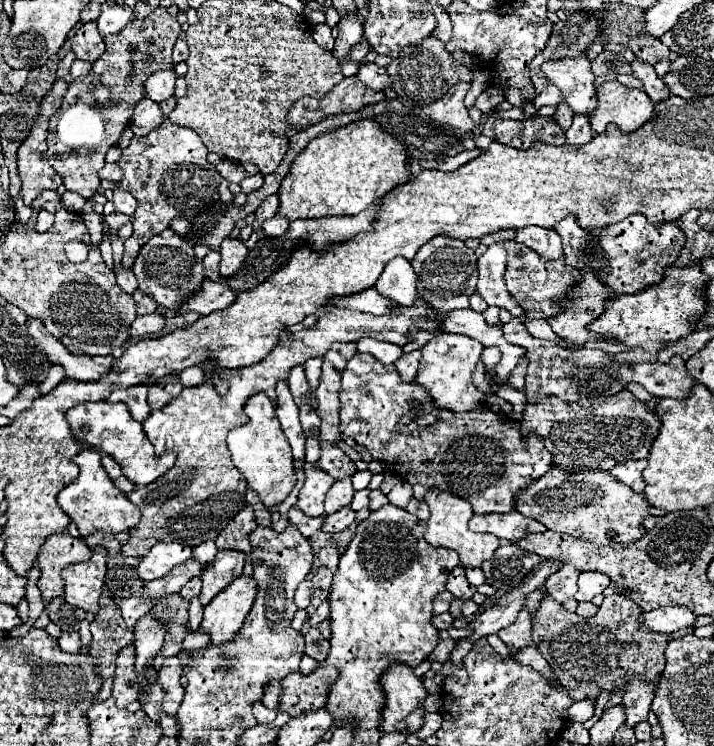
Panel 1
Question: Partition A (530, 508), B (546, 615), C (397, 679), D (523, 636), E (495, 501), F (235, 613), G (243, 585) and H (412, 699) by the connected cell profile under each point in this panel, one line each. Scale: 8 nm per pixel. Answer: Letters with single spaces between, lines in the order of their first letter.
A
B
C H
D
E
F G

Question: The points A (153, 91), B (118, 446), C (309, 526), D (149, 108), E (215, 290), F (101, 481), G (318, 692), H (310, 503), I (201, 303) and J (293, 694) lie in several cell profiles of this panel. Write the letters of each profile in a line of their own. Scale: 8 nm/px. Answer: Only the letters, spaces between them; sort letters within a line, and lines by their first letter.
A
B
C
D
E I
F
G J
H

